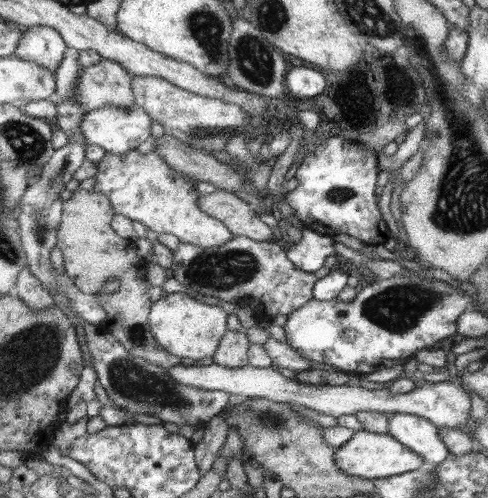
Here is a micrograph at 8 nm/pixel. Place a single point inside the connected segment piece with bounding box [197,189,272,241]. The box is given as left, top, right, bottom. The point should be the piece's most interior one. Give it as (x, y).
(236, 214)

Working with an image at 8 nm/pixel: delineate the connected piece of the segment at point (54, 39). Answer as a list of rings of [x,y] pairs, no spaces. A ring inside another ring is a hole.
[[[33,27],[22,35],[14,55],[43,66],[55,74],[65,59],[68,48],[70,47],[65,44],[64,37],[56,29]]]

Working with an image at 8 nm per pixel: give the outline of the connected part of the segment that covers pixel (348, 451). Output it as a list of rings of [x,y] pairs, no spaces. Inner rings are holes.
[[[362,430],[355,432],[351,439],[338,448],[337,464],[338,469],[349,476],[368,480],[399,476],[425,468],[424,459],[406,448],[396,437]]]

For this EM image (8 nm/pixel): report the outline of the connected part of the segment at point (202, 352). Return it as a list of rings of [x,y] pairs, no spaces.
[[[175,292],[166,293],[153,304],[150,311],[150,328],[157,343],[165,348],[170,354],[178,358],[192,358],[200,360],[206,356],[214,356],[221,344],[226,332],[226,312],[220,307],[208,306],[199,298]]]

